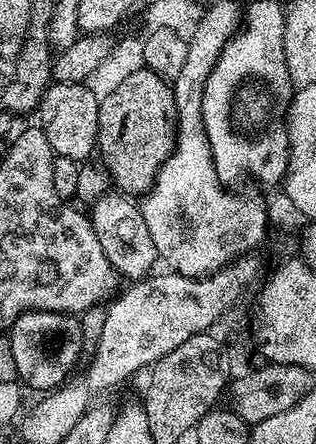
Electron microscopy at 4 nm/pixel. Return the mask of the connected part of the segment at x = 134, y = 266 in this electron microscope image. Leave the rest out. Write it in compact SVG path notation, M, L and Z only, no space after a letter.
M108 191L89 205L91 226L97 235L97 243L101 243L101 251L105 251L105 259L113 263L120 278L134 283L143 280L157 265L157 254L153 247L153 238L149 236L149 227L145 227L142 208L135 205L130 196L122 191Z

